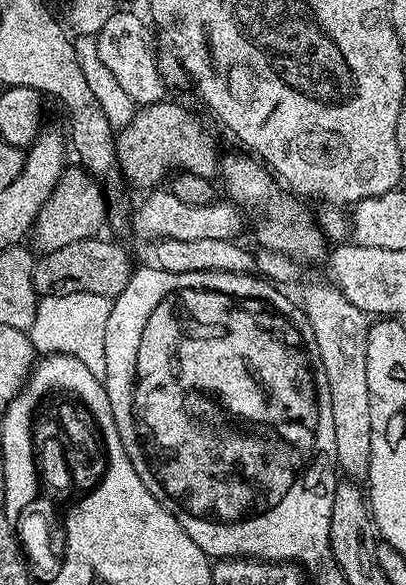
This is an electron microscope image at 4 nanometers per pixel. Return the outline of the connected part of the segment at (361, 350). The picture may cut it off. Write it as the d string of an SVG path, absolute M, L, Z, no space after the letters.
M329 281L315 285L300 298L314 330L314 347L328 381L332 401L332 425L336 429L336 457L343 476L362 481L370 474L372 417L368 397L368 316L344 297L339 287Z

